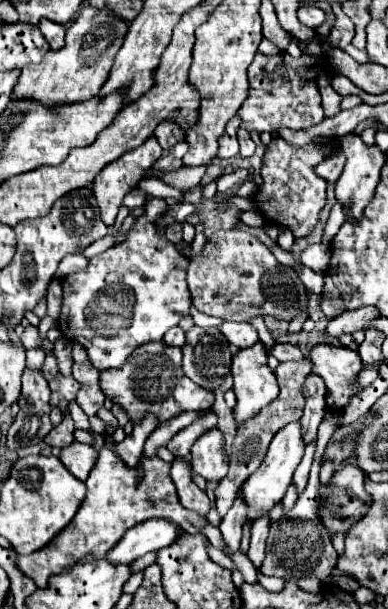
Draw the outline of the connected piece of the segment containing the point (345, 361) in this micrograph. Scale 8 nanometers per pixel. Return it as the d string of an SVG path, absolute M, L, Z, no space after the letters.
M323 343L311 349L309 359L313 361L313 371L325 381L327 387L325 403L329 411L325 419L337 419L339 423L343 415L337 411L343 411L349 405L349 399L363 391L363 387L357 385L359 371L363 369L361 357L357 351Z

